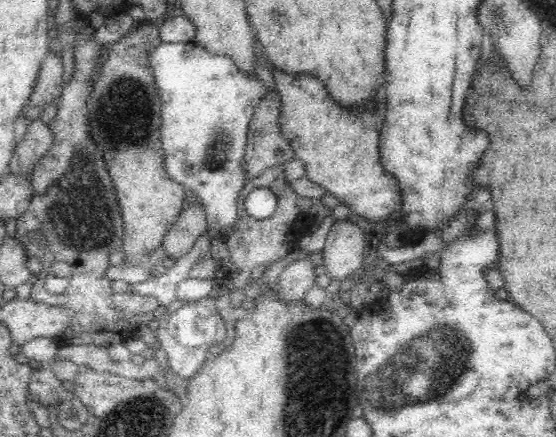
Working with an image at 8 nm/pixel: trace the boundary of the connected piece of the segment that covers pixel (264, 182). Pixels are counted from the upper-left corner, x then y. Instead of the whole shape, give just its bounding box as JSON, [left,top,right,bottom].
[208,166,315,355]

